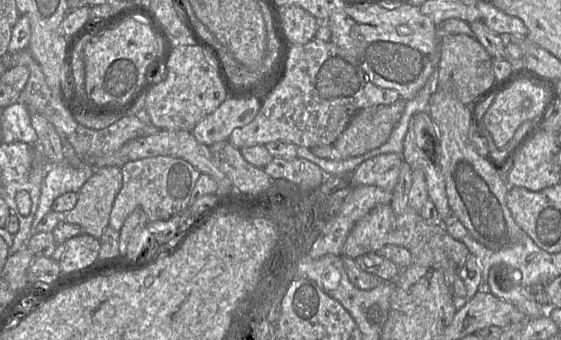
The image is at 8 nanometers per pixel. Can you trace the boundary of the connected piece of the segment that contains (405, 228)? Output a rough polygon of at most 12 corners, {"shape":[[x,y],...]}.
{"shape":[[378,205],[354,225],[342,256],[386,245],[450,287],[470,255],[443,224],[409,206]]}

